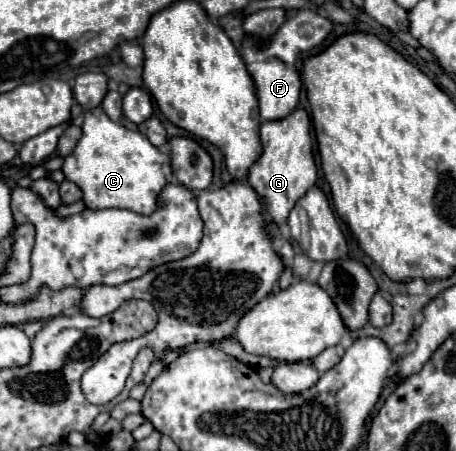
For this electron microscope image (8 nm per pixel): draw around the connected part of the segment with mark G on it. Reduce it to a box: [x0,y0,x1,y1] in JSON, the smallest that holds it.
[248,108,316,226]

